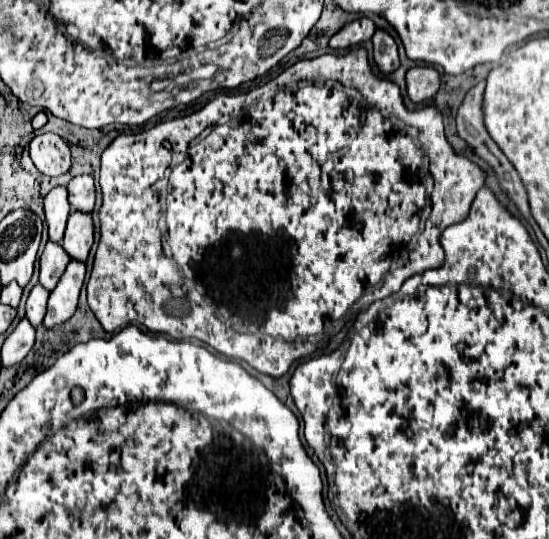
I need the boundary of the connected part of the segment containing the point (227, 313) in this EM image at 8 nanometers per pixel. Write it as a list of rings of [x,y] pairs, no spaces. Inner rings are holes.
[[[356,48],[356,50],[350,50],[350,52],[348,52],[348,54],[344,54],[344,56],[334,56],[334,54],[326,54],[326,56],[320,56],[320,58],[314,58],[314,60],[300,60],[300,62],[296,62],[296,64],[294,64],[294,66],[292,66],[292,68],[288,68],[288,70],[284,70],[284,72],[282,72],[282,74],[280,74],[280,76],[278,76],[278,78],[274,78],[274,80],[270,80],[270,82],[268,82],[268,84],[264,84],[264,86],[260,86],[260,88],[256,88],[256,90],[250,90],[250,92],[246,92],[246,93],[237,93],[237,94],[236,94],[236,95],[235,95],[235,94],[228,94],[228,95],[227,95],[227,94],[225,94],[225,93],[221,93],[221,94],[219,94],[219,95],[218,95],[218,96],[217,96],[217,97],[216,97],[216,98],[214,98],[214,100],[212,100],[212,102],[210,102],[210,104],[206,104],[206,106],[204,106],[204,108],[202,108],[202,110],[200,110],[200,112],[194,112],[194,113],[192,113],[192,114],[188,114],[188,115],[186,115],[186,116],[183,116],[183,117],[179,117],[179,118],[175,118],[175,119],[172,119],[172,120],[168,120],[168,121],[164,121],[164,122],[159,122],[159,123],[158,123],[158,124],[156,124],[156,126],[152,126],[152,128],[148,128],[148,129],[147,129],[147,130],[142,130],[142,132],[136,132],[136,133],[133,133],[133,132],[130,132],[130,131],[128,131],[128,132],[121,132],[121,133],[119,133],[119,135],[118,135],[118,136],[116,136],[116,138],[114,138],[114,142],[112,142],[112,144],[110,144],[110,146],[108,146],[108,148],[106,148],[106,150],[104,150],[104,154],[102,154],[102,170],[100,170],[100,186],[102,186],[102,208],[100,208],[100,242],[98,242],[98,250],[96,250],[96,256],[94,256],[94,268],[92,268],[92,274],[90,274],[90,282],[88,282],[88,306],[90,306],[90,310],[92,310],[92,312],[94,312],[94,314],[96,314],[96,318],[98,318],[98,322],[100,322],[100,324],[102,324],[102,328],[104,328],[104,330],[106,330],[106,332],[108,332],[108,334],[114,334],[114,332],[118,332],[118,330],[122,330],[122,328],[126,328],[126,326],[128,326],[128,324],[138,324],[138,326],[146,326],[146,328],[148,328],[148,330],[150,330],[150,332],[158,332],[158,334],[168,334],[168,336],[170,336],[170,338],[176,338],[176,340],[182,340],[182,338],[196,338],[196,340],[200,340],[200,342],[204,342],[204,344],[208,344],[208,346],[210,346],[210,348],[214,348],[214,350],[216,350],[216,352],[220,352],[220,354],[224,354],[224,356],[228,356],[228,358],[240,358],[240,360],[244,360],[244,362],[248,362],[248,364],[250,364],[250,366],[252,366],[252,368],[256,368],[256,370],[258,370],[258,372],[264,372],[264,374],[268,374],[268,376],[272,376],[272,378],[280,378],[280,376],[284,376],[284,374],[286,374],[286,372],[288,372],[288,368],[290,368],[290,364],[292,364],[292,362],[294,362],[294,360],[298,360],[298,358],[300,358],[300,356],[310,356],[310,355],[312,355],[312,354],[314,354],[314,353],[315,353],[315,352],[316,352],[316,351],[317,351],[317,350],[318,350],[318,348],[321,348],[321,347],[317,347],[317,348],[316,348],[316,347],[315,347],[315,346],[314,346],[314,345],[313,345],[313,344],[312,344],[312,343],[311,343],[311,342],[310,342],[310,340],[308,340],[308,339],[307,339],[307,340],[305,340],[305,341],[304,341],[304,342],[302,342],[302,343],[299,343],[299,342],[298,342],[298,341],[295,341],[295,342],[294,342],[294,343],[288,343],[288,342],[287,342],[287,341],[282,341],[282,340],[275,340],[275,339],[273,339],[273,338],[284,338],[284,340],[296,340],[296,338],[308,338],[308,336],[318,336],[318,334],[322,334],[322,332],[324,332],[324,328],[325,328],[325,331],[326,331],[326,337],[327,337],[327,338],[329,338],[329,337],[330,337],[330,336],[333,336],[333,335],[335,335],[335,334],[336,334],[336,333],[337,333],[337,329],[336,329],[336,328],[335,328],[335,327],[334,327],[334,326],[333,326],[333,325],[332,325],[332,324],[331,324],[331,323],[328,323],[328,322],[330,322],[330,320],[334,320],[334,318],[340,318],[340,316],[344,316],[344,314],[346,314],[346,310],[348,310],[348,308],[350,308],[350,306],[352,306],[352,304],[354,304],[354,302],[356,302],[356,300],[358,300],[358,298],[360,298],[360,296],[361,296],[361,298],[360,298],[360,299],[359,299],[359,300],[358,300],[358,301],[357,301],[357,302],[356,302],[356,303],[355,303],[355,304],[354,304],[354,305],[353,305],[353,311],[354,311],[354,312],[355,312],[355,313],[356,313],[356,314],[359,314],[359,313],[360,313],[360,312],[362,312],[362,310],[366,310],[366,308],[368,308],[368,306],[370,306],[370,304],[372,304],[372,302],[374,302],[374,300],[380,300],[380,298],[386,298],[386,296],[390,296],[390,294],[392,294],[392,292],[398,292],[398,290],[400,290],[400,286],[402,286],[402,282],[404,282],[404,280],[406,280],[406,278],[410,278],[410,276],[414,276],[414,274],[420,274],[420,272],[424,272],[424,270],[428,270],[428,268],[438,268],[438,266],[442,266],[442,258],[444,258],[444,250],[442,250],[442,246],[440,246],[440,242],[438,242],[438,238],[440,238],[440,234],[442,234],[442,230],[444,230],[444,228],[446,228],[446,226],[450,226],[450,224],[456,224],[456,222],[462,222],[462,220],[464,220],[464,218],[466,218],[466,216],[468,216],[468,212],[470,212],[470,206],[472,206],[472,200],[474,200],[474,198],[476,198],[476,194],[478,194],[478,190],[480,190],[480,188],[482,188],[482,186],[484,186],[484,178],[486,178],[486,174],[484,174],[484,172],[482,172],[482,170],[480,170],[480,168],[478,168],[478,166],[476,166],[476,164],[474,164],[474,162],[470,162],[470,160],[468,160],[468,158],[464,158],[464,156],[458,156],[458,154],[454,154],[454,150],[452,150],[452,146],[450,146],[450,144],[448,144],[448,140],[446,140],[446,136],[444,136],[444,124],[442,124],[442,114],[440,114],[440,112],[438,112],[438,110],[436,110],[436,108],[434,108],[434,106],[426,106],[426,108],[420,108],[420,110],[414,110],[414,112],[410,112],[410,110],[406,110],[406,106],[404,106],[404,101],[403,101],[403,98],[402,98],[402,96],[401,96],[401,92],[400,92],[400,90],[398,90],[398,86],[396,86],[396,84],[394,84],[394,82],[388,82],[388,80],[382,80],[382,78],[376,78],[376,76],[374,76],[374,74],[372,74],[372,70],[370,70],[370,62],[368,62],[368,54],[366,54],[366,50],[364,50],[364,48]],[[326,80],[332,80],[332,82],[338,82],[338,84],[342,84],[342,86],[344,86],[344,88],[354,88],[354,90],[358,90],[358,92],[360,92],[360,94],[362,94],[362,96],[364,96],[364,99],[365,99],[365,100],[366,100],[366,101],[368,101],[368,102],[370,102],[370,105],[371,105],[371,106],[372,106],[372,107],[375,107],[375,108],[370,108],[370,106],[366,106],[366,116],[364,116],[364,104],[362,104],[362,102],[358,102],[358,100],[352,100],[352,98],[348,98],[348,96],[346,96],[346,94],[344,94],[344,92],[342,92],[342,90],[338,90],[338,88],[336,88],[336,84],[332,84],[332,82],[330,82],[330,84],[326,84]],[[406,124],[408,124],[408,126],[414,126],[414,128],[415,128],[415,129],[416,129],[416,128],[418,128],[418,132],[420,132],[420,134],[418,134],[418,138],[422,138],[422,150],[426,150],[426,156],[428,156],[428,158],[430,158],[430,174],[432,174],[432,178],[434,178],[434,190],[432,190],[432,212],[430,212],[430,216],[428,216],[428,220],[426,220],[426,223],[425,223],[425,226],[424,226],[424,232],[421,232],[421,233],[420,233],[420,234],[417,234],[417,235],[414,235],[414,232],[418,232],[418,222],[420,222],[420,212],[422,212],[422,208],[424,208],[424,204],[426,204],[426,186],[424,186],[424,182],[422,182],[422,174],[418,174],[418,170],[420,170],[420,166],[422,166],[422,156],[424,156],[424,154],[422,154],[422,150],[420,150],[420,148],[418,148],[418,146],[416,146],[416,144],[414,144],[414,140],[412,140],[412,138],[410,138],[410,136],[408,136],[408,134],[407,134],[407,125],[406,125]],[[204,128],[206,128],[206,138],[202,138],[202,142],[204,142],[204,144],[200,144],[200,148],[196,148],[196,144],[198,144],[198,140],[196,140],[196,142],[194,142],[194,144],[192,144],[192,146],[190,146],[190,150],[188,150],[188,144],[190,144],[190,142],[192,142],[192,140],[194,140],[194,138],[200,138],[200,136],[202,136],[202,130],[204,130]],[[173,159],[174,159],[174,164],[175,164],[175,163],[181,163],[181,162],[182,162],[182,164],[178,164],[178,166],[174,166],[174,168],[172,168],[172,174],[170,174],[170,190],[168,190],[168,198],[166,198],[166,202],[168,202],[168,208],[166,208],[166,228],[168,228],[168,235],[169,235],[169,236],[168,236],[168,242],[169,242],[169,244],[170,244],[170,246],[171,246],[171,248],[172,248],[172,254],[174,254],[174,256],[172,256],[172,258],[168,258],[168,257],[166,257],[166,256],[165,256],[165,254],[164,254],[164,250],[163,250],[163,248],[162,248],[162,242],[161,242],[161,236],[160,236],[160,231],[159,231],[159,227],[158,227],[158,224],[159,224],[159,218],[160,218],[160,215],[161,215],[161,211],[160,211],[160,208],[159,208],[159,200],[158,200],[158,196],[157,196],[157,194],[156,194],[156,192],[155,192],[155,189],[154,189],[154,187],[153,187],[153,186],[155,186],[155,184],[156,184],[156,182],[158,182],[158,180],[162,180],[162,178],[164,178],[164,174],[166,174],[166,170],[168,170],[168,166],[170,166],[170,162],[172,162],[172,161],[173,161]],[[362,174],[370,174],[370,182],[368,182],[368,186],[366,186],[366,178],[362,178]],[[224,224],[230,224],[230,230],[234,230],[234,232],[238,232],[238,234],[228,234],[228,230],[224,230]],[[398,250],[401,250],[401,253],[410,253],[410,258],[408,258],[408,262],[406,262],[406,266],[404,266],[404,265],[403,265],[403,266],[401,266],[401,260],[397,260],[397,259],[396,259],[396,260],[395,260],[395,261],[394,261],[394,257],[397,257],[397,254],[398,254]],[[184,278],[192,278],[192,280],[194,280],[194,284],[196,284],[196,286],[198,286],[198,290],[200,290],[200,294],[198,294],[198,296],[200,296],[200,298],[198,298],[198,300],[200,300],[200,302],[206,302],[206,306],[204,306],[204,308],[202,308],[202,306],[200,306],[200,304],[198,304],[198,302],[194,302],[194,300],[190,300],[190,296],[188,296],[188,292],[186,292],[186,288],[184,288],[184,286],[182,286],[182,280],[184,280]],[[234,316],[238,316],[238,317],[237,317],[237,319],[238,319],[238,318],[240,318],[240,321],[247,321],[247,320],[250,320],[250,322],[240,322],[240,326],[235,326],[235,328],[237,328],[237,330],[234,330],[234,326],[232,326],[232,324],[236,324],[236,318],[234,318]]]

